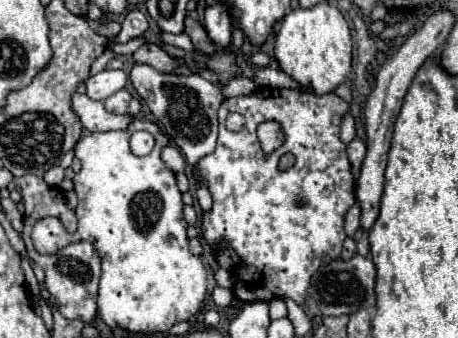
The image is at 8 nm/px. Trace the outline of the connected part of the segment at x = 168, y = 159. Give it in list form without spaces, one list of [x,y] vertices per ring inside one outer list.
[[[172,145],[162,149],[162,159],[174,173],[182,173],[184,167],[186,167],[186,161],[184,161],[182,153],[178,151],[178,147],[172,147]]]

